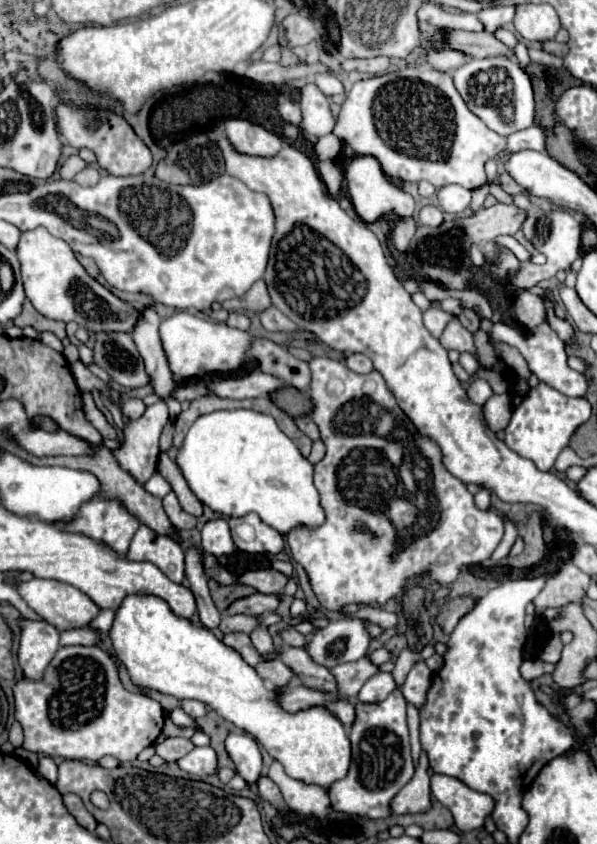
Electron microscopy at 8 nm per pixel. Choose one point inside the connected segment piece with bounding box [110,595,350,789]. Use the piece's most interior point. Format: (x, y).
(162, 651)

